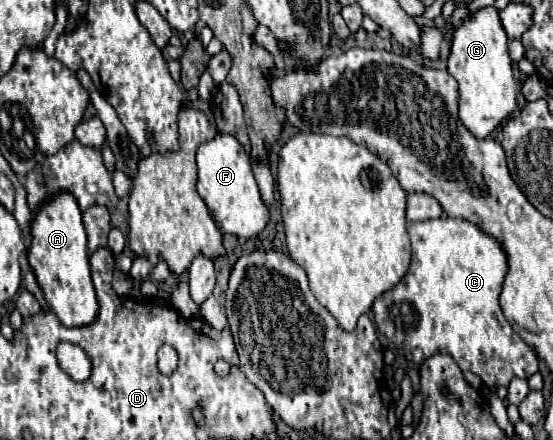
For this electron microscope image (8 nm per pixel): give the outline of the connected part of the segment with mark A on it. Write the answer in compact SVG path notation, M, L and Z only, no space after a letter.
M55 196L51 204L39 208L39 212L33 216L31 246L27 258L47 304L63 326L81 328L95 322L99 302L91 280L87 234L83 228L81 210L75 200L71 200L71 196Z

